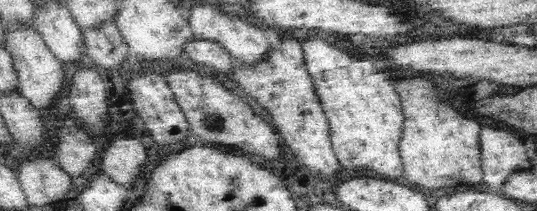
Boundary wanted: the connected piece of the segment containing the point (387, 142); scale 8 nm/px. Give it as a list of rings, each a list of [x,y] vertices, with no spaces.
[[[324,39],[315,42],[302,42],[308,71],[314,77],[314,86],[322,101],[323,109],[329,118],[332,144],[336,156],[344,168],[372,172],[374,178],[395,182],[404,182],[405,166],[400,145],[404,132],[405,114],[402,97],[398,94],[395,84],[390,82],[386,74],[377,71],[374,61],[360,58],[357,53],[338,49]]]

